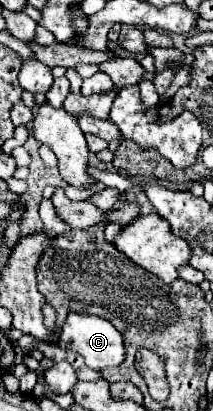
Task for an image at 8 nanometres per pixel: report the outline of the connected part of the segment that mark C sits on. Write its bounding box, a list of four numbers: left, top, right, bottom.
[59,313,125,371]

